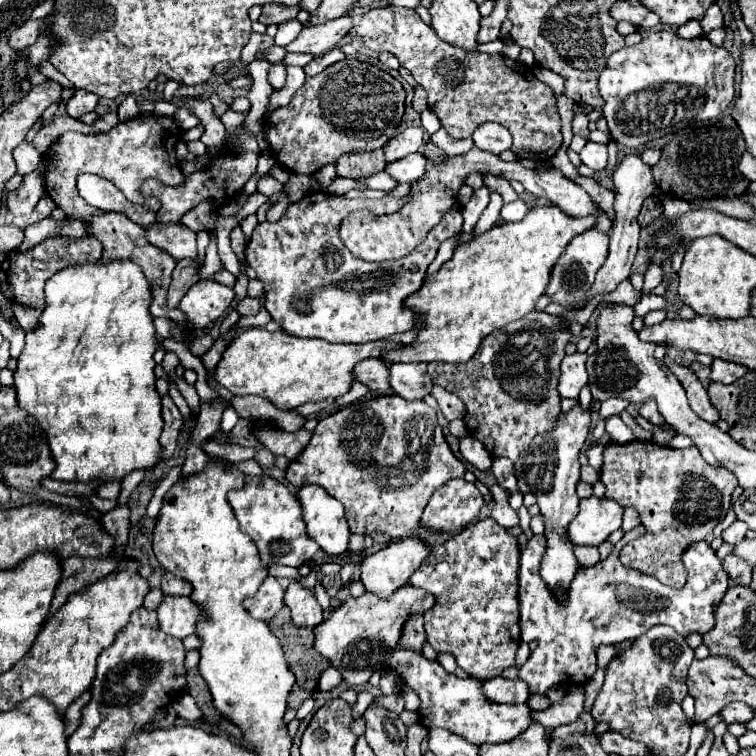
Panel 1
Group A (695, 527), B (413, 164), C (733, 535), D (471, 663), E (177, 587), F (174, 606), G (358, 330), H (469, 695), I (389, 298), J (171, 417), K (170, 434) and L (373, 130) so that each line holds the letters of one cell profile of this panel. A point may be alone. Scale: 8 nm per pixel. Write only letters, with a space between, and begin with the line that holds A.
A
B
C
D
E
F
G I
H
J K
L

